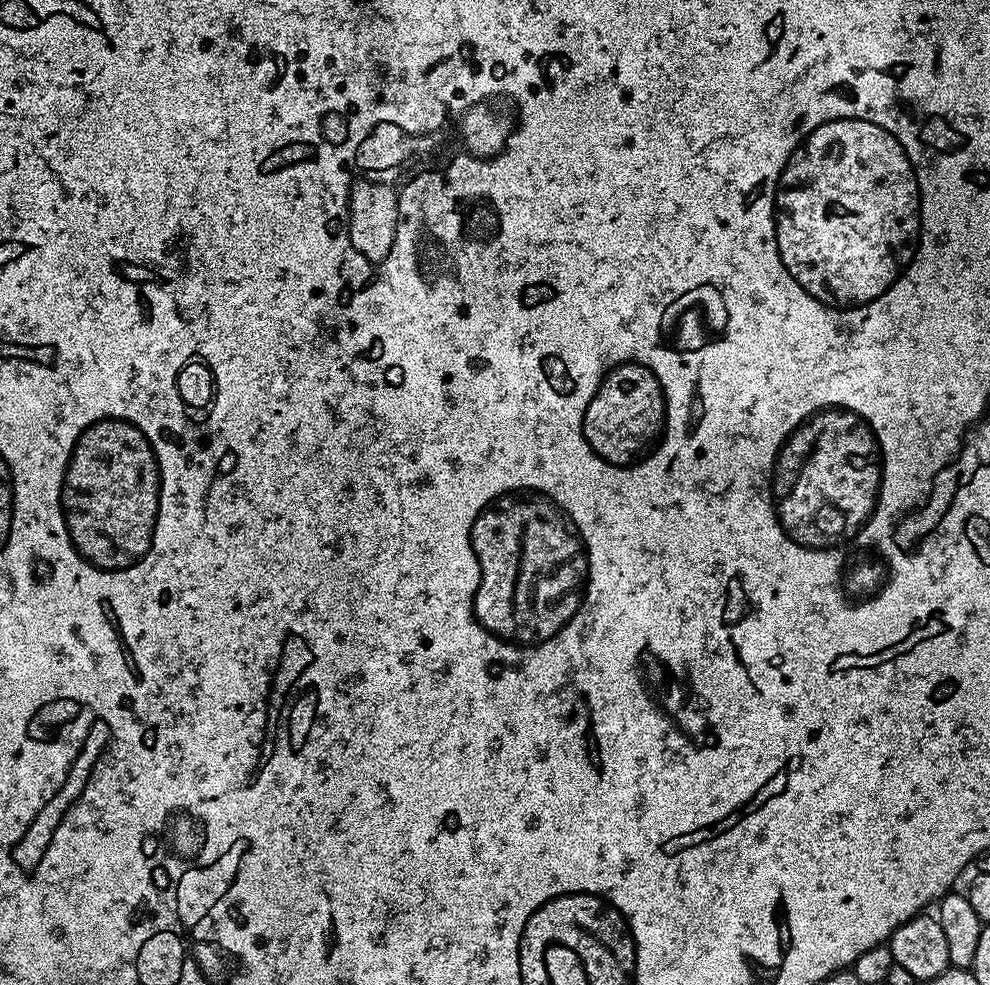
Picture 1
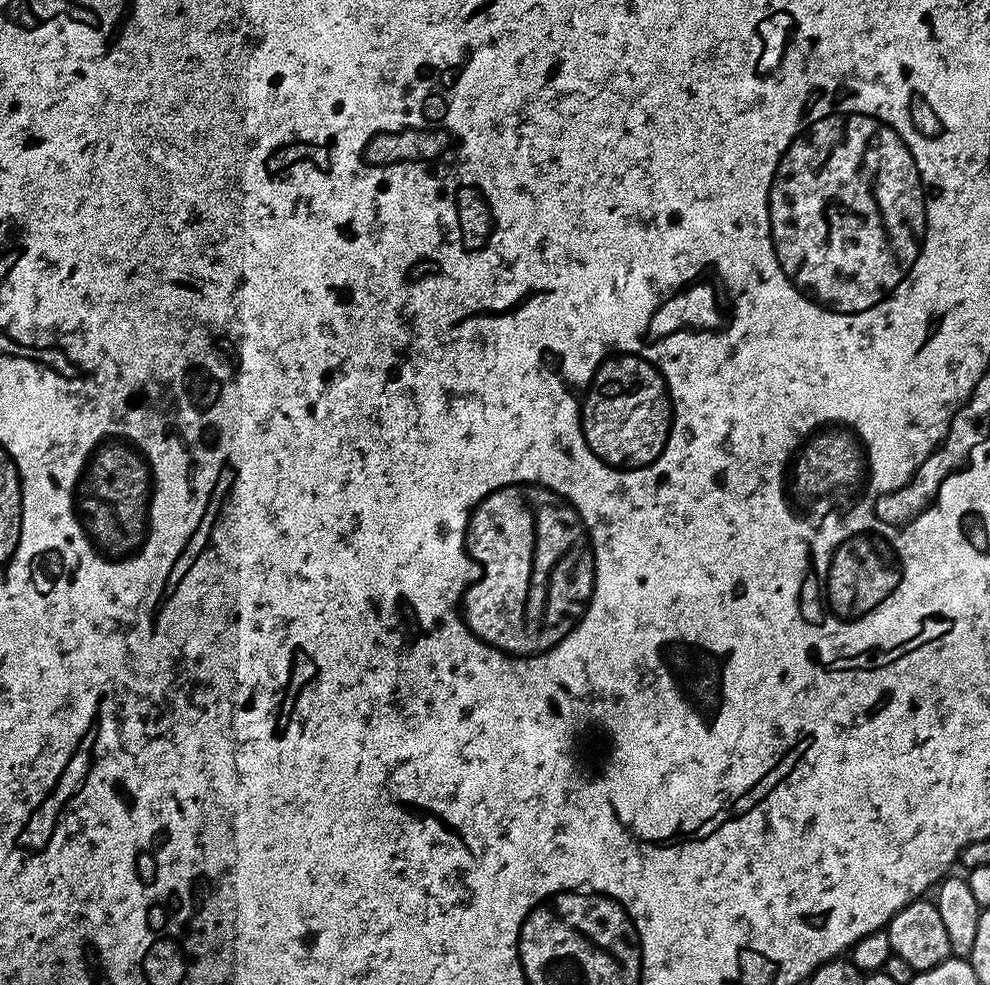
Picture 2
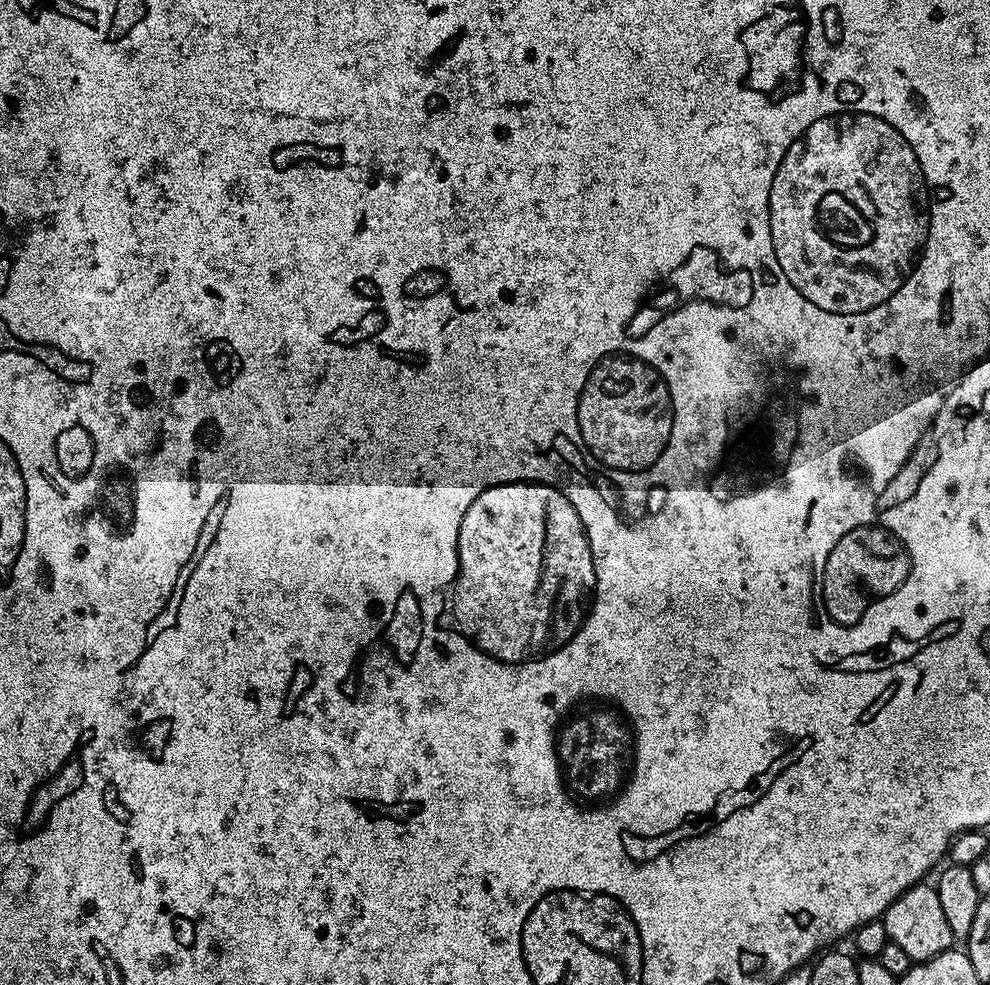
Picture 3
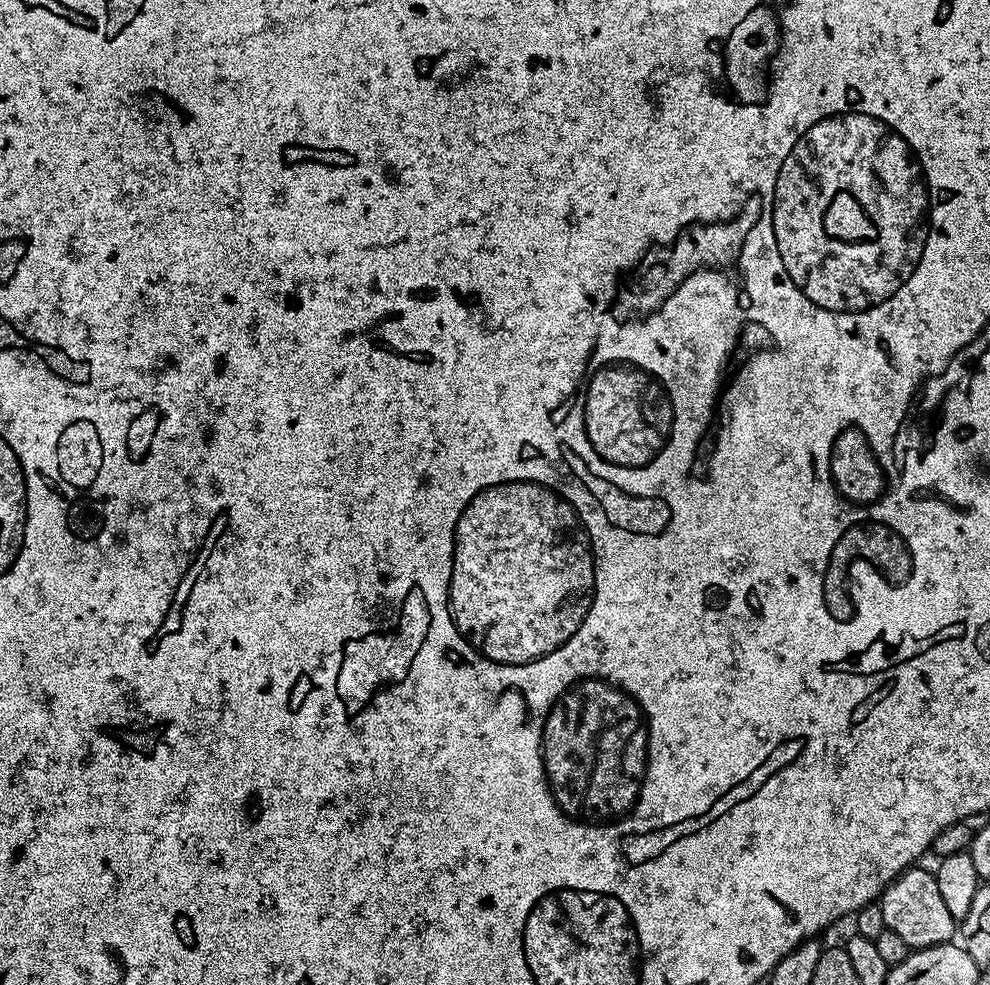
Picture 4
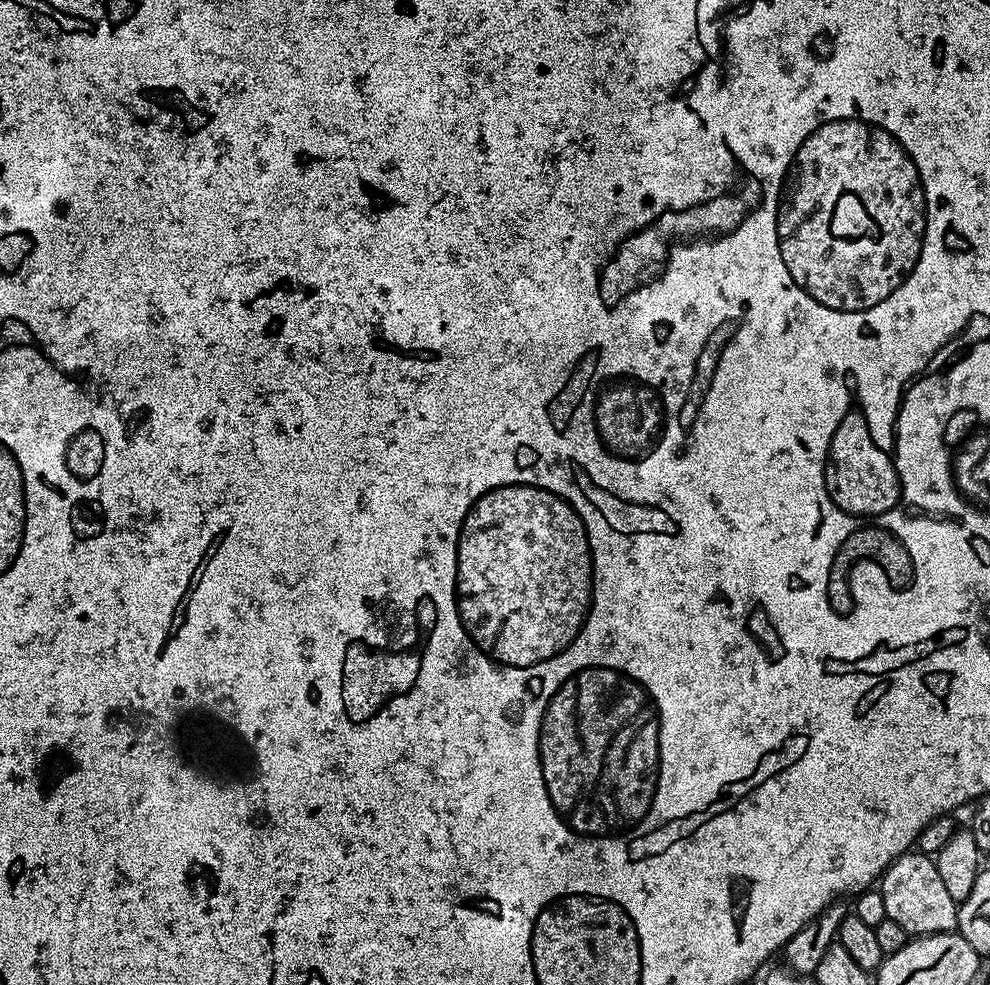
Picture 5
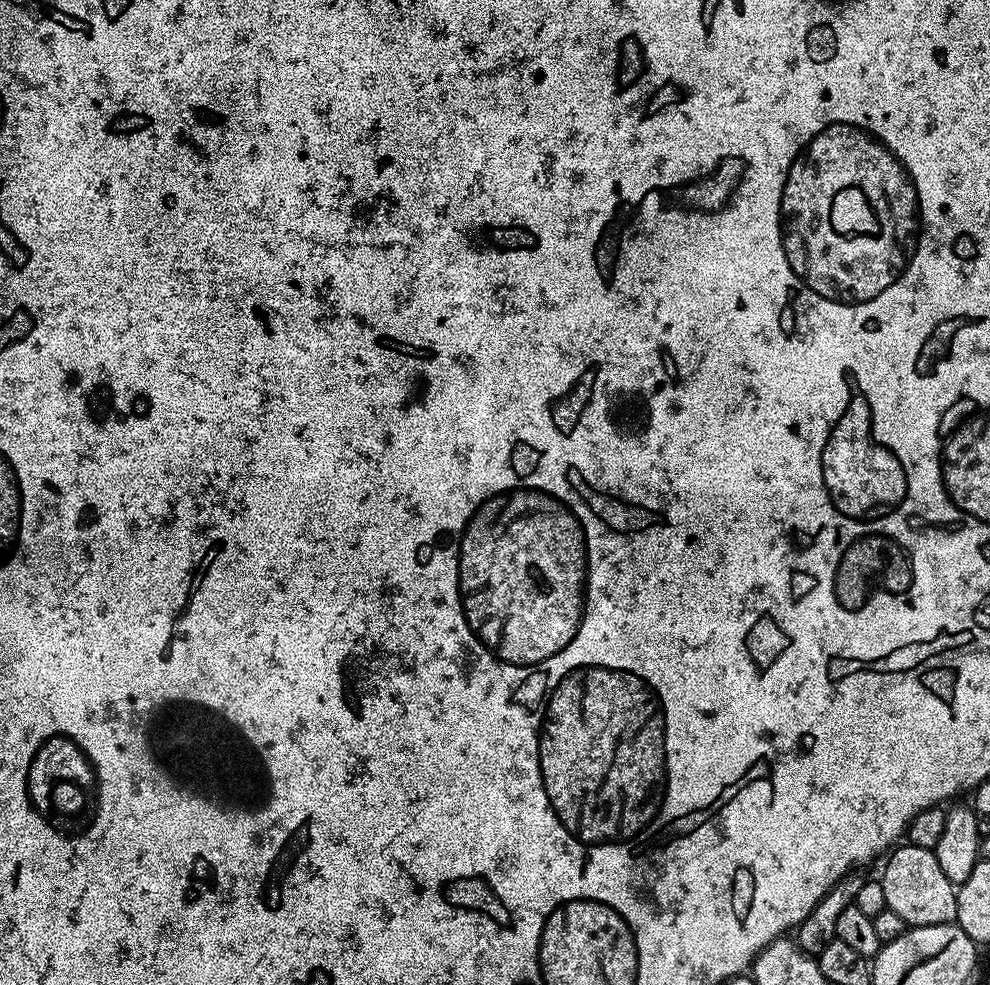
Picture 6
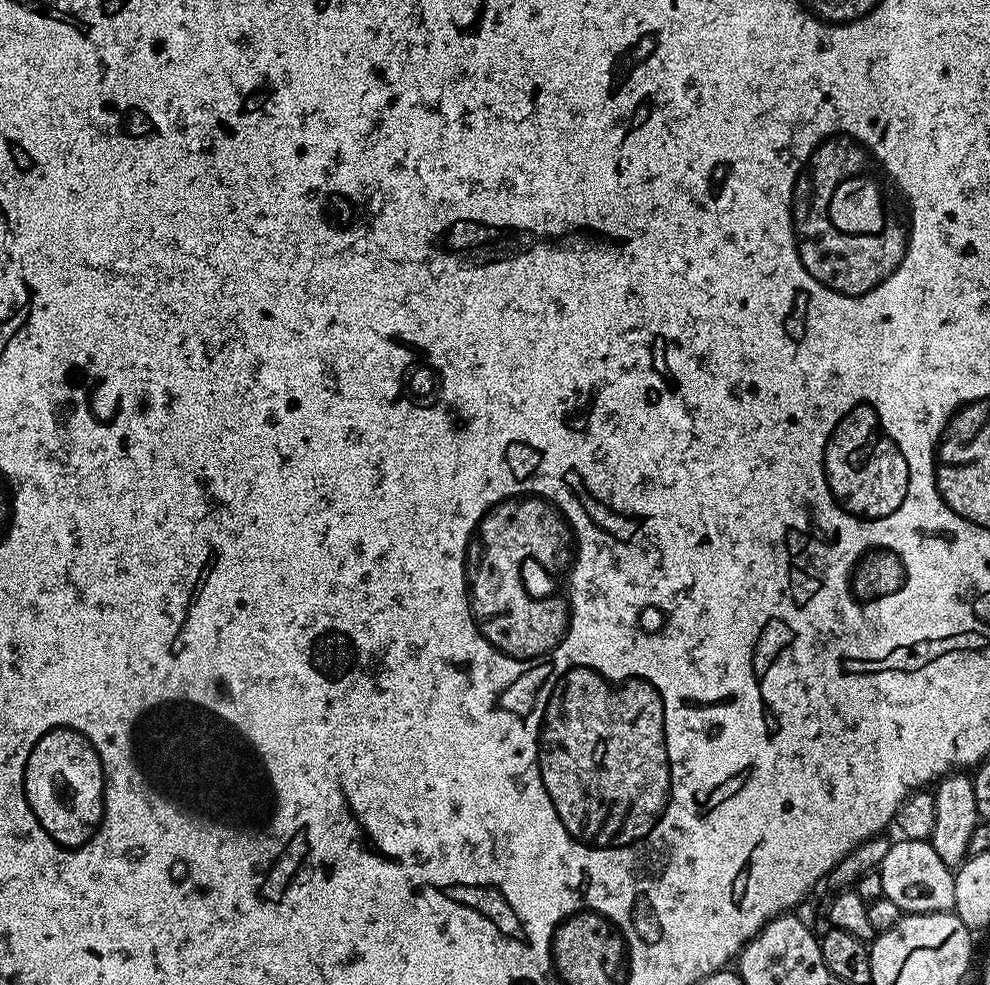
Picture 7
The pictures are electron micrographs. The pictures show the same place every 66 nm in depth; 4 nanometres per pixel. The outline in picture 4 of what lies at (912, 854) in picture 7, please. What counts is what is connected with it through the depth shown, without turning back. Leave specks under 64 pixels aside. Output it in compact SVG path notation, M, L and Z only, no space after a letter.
M913 866L893 880L878 901L885 928L899 934L911 951L951 943L958 932L958 922L950 914L942 893L938 891L935 875L929 869L927 872L920 867Z

